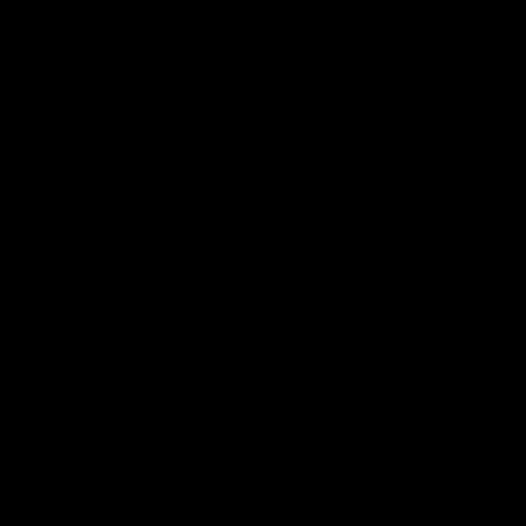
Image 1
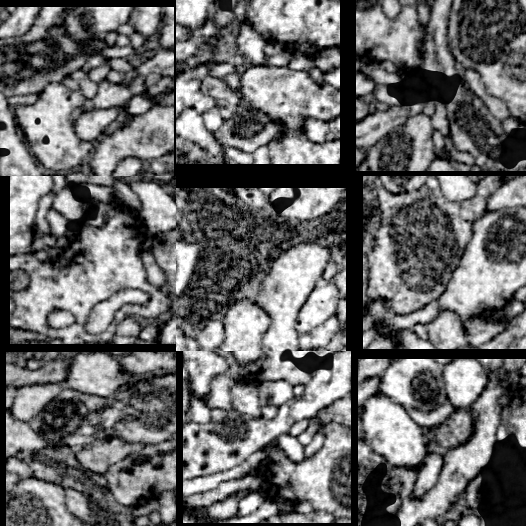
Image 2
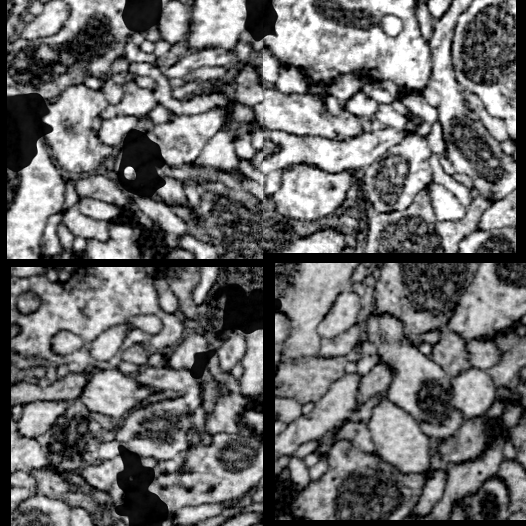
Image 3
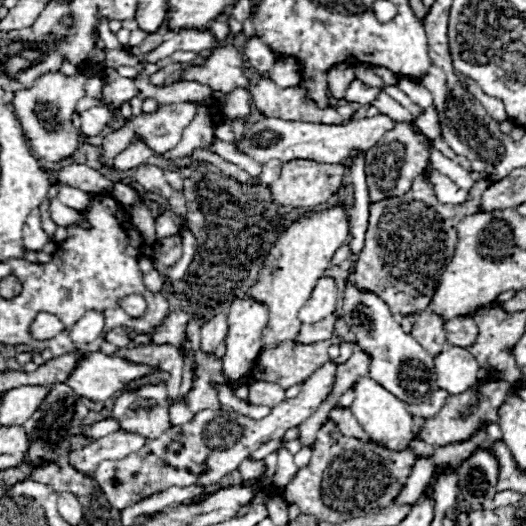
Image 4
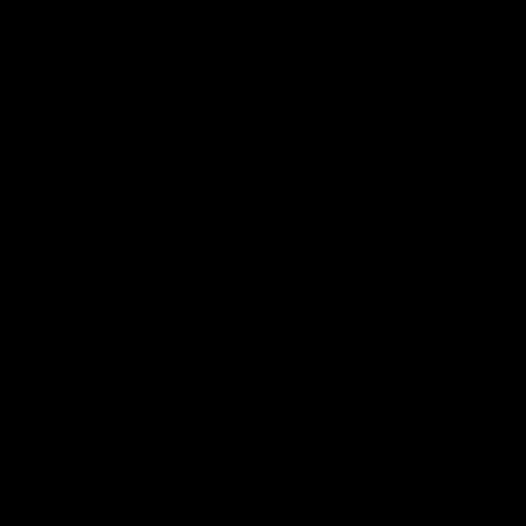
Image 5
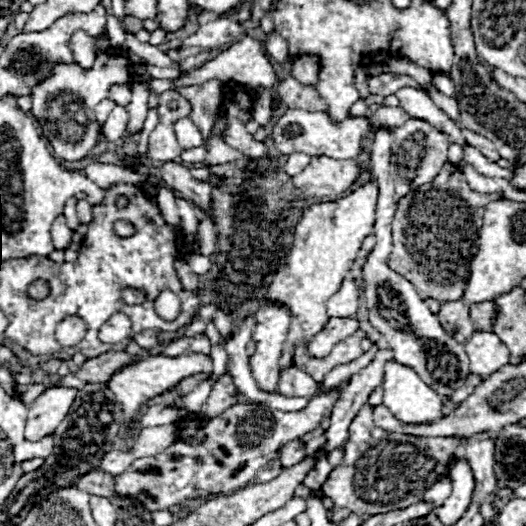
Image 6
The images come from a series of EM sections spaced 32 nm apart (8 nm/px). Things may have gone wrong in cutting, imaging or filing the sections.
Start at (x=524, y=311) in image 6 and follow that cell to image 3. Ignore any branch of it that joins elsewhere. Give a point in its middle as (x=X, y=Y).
(x=516, y=353)

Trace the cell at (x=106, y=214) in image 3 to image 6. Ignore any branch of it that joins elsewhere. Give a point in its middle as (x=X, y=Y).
(x=21, y=189)

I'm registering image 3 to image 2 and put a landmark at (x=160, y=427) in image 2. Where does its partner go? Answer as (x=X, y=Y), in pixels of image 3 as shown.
(x=169, y=447)

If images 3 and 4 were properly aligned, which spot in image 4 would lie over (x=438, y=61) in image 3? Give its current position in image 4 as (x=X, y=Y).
(x=432, y=45)

